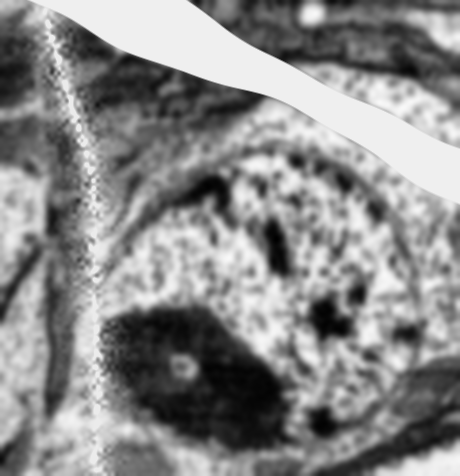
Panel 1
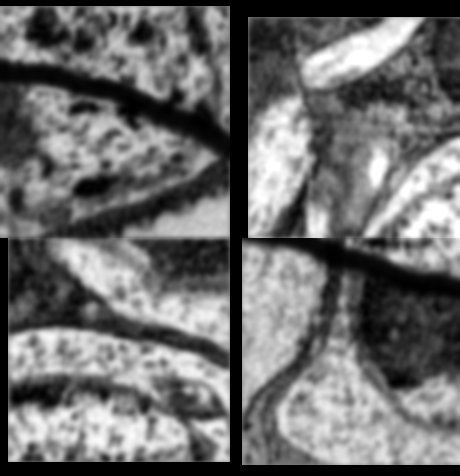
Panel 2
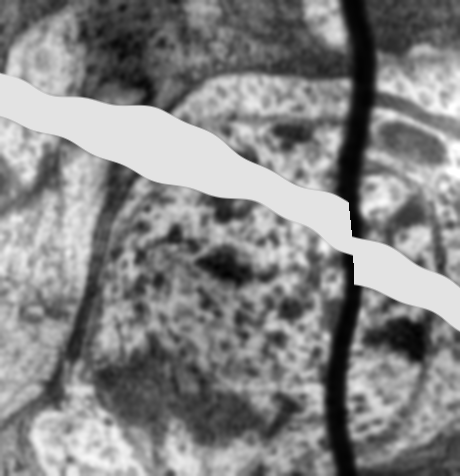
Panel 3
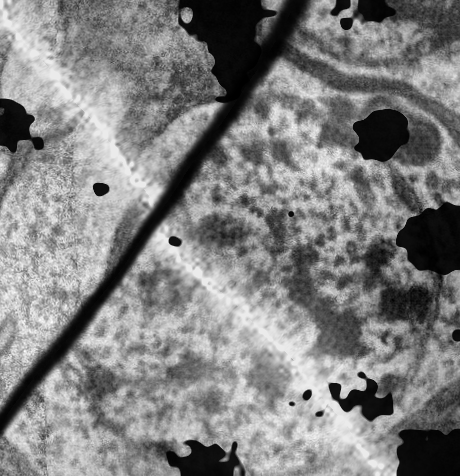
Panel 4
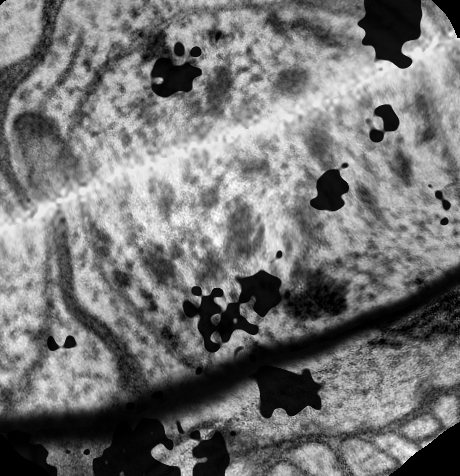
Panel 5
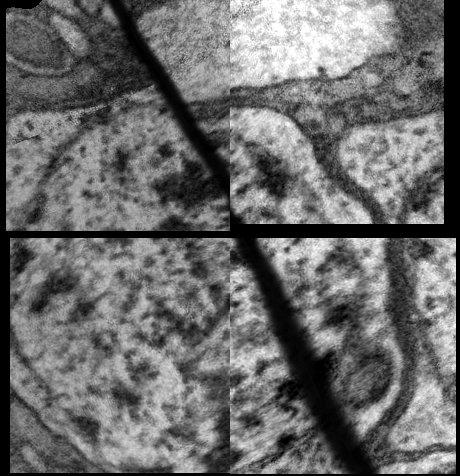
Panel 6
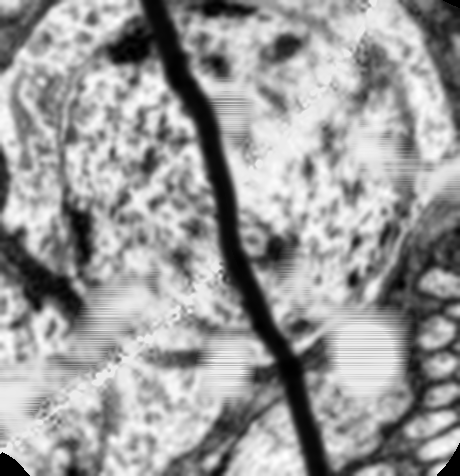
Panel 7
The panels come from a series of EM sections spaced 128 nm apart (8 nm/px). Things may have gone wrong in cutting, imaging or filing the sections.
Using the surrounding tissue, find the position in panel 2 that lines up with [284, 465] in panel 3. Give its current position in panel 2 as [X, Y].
[39, 188]

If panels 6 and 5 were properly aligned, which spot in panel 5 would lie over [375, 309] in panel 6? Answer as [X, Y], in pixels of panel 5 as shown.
[74, 212]

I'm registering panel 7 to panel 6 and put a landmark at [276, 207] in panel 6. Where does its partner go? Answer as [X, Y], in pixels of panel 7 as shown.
[219, 298]

